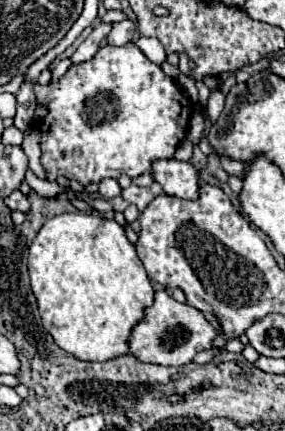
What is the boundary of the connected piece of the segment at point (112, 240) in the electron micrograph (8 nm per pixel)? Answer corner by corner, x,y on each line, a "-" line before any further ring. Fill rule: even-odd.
77,211
49,219
29,249
29,281
41,323
53,341
81,361
129,355
129,335
153,303
153,287
133,243
117,221

